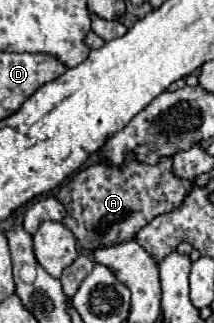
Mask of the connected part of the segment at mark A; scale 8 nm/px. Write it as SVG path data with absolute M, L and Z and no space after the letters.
M126 153L124 165L96 163L76 173L70 183L60 187L56 199L68 213L62 219L62 225L74 233L84 249L96 251L136 239L136 233L156 215L178 209L192 191L190 185L188 179L174 175L172 157L160 157L156 165L148 165L140 163L134 153Z

